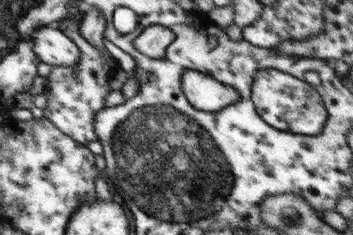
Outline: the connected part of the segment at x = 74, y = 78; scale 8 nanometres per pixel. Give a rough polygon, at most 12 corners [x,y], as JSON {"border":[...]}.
{"border":[[55,26],[80,49],[72,67],[54,66],[43,117],[70,139],[98,141],[117,67],[80,35]]}

